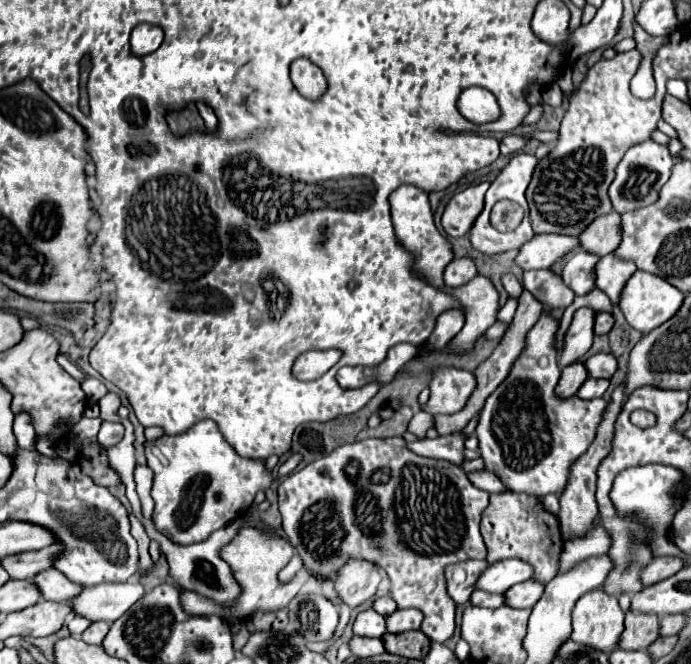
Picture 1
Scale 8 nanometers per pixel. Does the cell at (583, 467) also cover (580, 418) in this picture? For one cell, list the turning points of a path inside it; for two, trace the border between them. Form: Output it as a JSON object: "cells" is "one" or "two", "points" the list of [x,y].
{"cells":"two","points":[[559,495],[565,490],[570,475],[570,466],[591,446],[597,427],[601,422],[603,411],[607,408],[608,403]]}

